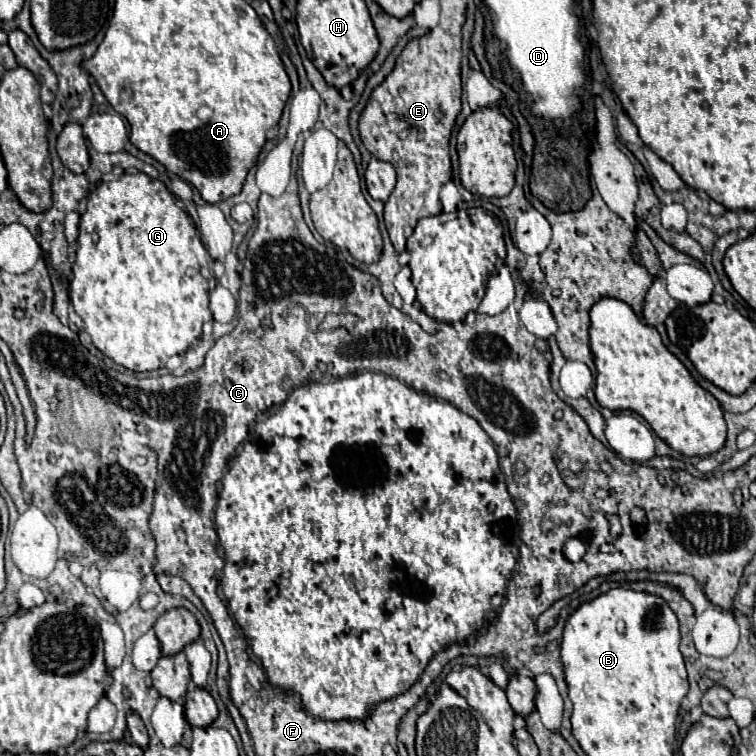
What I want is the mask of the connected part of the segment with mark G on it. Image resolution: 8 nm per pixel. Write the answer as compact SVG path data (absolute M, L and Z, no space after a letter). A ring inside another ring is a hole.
M134 172L134 174L124 174L124 176L120 176L120 178L118 178L118 180L104 180L104 182L100 182L100 184L98 184L98 186L96 186L96 190L94 190L94 192L92 192L92 194L90 194L90 198L88 198L88 208L86 208L86 214L84 214L84 216L82 216L82 220L80 220L80 236L78 236L78 244L80 244L80 248L78 248L78 252L76 252L76 260L74 260L74 266L72 266L72 282L70 282L70 302L72 302L72 306L74 306L74 310L76 310L76 314L78 314L78 316L80 316L80 318L82 318L82 322L84 322L84 330L86 330L86 332L88 332L88 334L90 334L90 338L92 338L92 344L94 344L94 346L96 346L96 348L98 348L98 350L100 350L100 352L102 352L102 354L106 354L106 356L108 356L108 358L112 358L112 360L114 360L114 362L116 362L116 364L120 364L120 366L124 366L124 368L128 368L128 370L132 370L132 372L152 372L152 370L158 370L158 368L162 368L162 366L164 366L164 364L166 364L166 360L168 360L168 358L170 358L170 356L176 356L176 354L184 354L184 352L186 352L186 350L188 350L188 348L190 348L190 346L192 346L192 342L194 342L194 340L198 340L198 338L200 338L200 336L202 336L202 324L204 324L204 322L208 322L208 320L212 320L212 312L210 312L210 308L209 308L209 296L208 296L208 280L204 280L204 278L205 278L205 279L211 279L211 278L212 278L212 277L215 277L215 274L214 274L214 272L213 272L213 264L214 264L214 261L213 261L213 260L212 260L212 258L210 258L210 254L208 254L208 252L206 252L206 248L204 248L204 244L202 244L202 240L200 240L200 234L198 234L198 230L196 230L196 226L194 226L194 222L192 222L192 220L190 220L190 216L188 216L188 214L186 214L186 212L184 212L184 210L182 210L182 206L180 206L180 204L178 204L178 200L176 200L176 198L174 198L174 196L172 196L172 194L170 194L170 192L168 192L168 188L166 188L166 186L164 186L164 183L162 183L162 182L160 182L160 180L154 180L154 178L150 178L150 176L148 176L148 174L144 174L144 172ZM93 233L96 233L96 234L97 234L97 235L98 235L98 241L97 241L97 242L94 242L94 241L93 241L93 239L92 239L92 234L93 234ZM186 268L199 268L199 269L198 269L198 270L199 270L199 273L200 273L200 274L201 274L201 276L202 276L202 277L204 277L204 278L198 278L198 276L186 276Z

